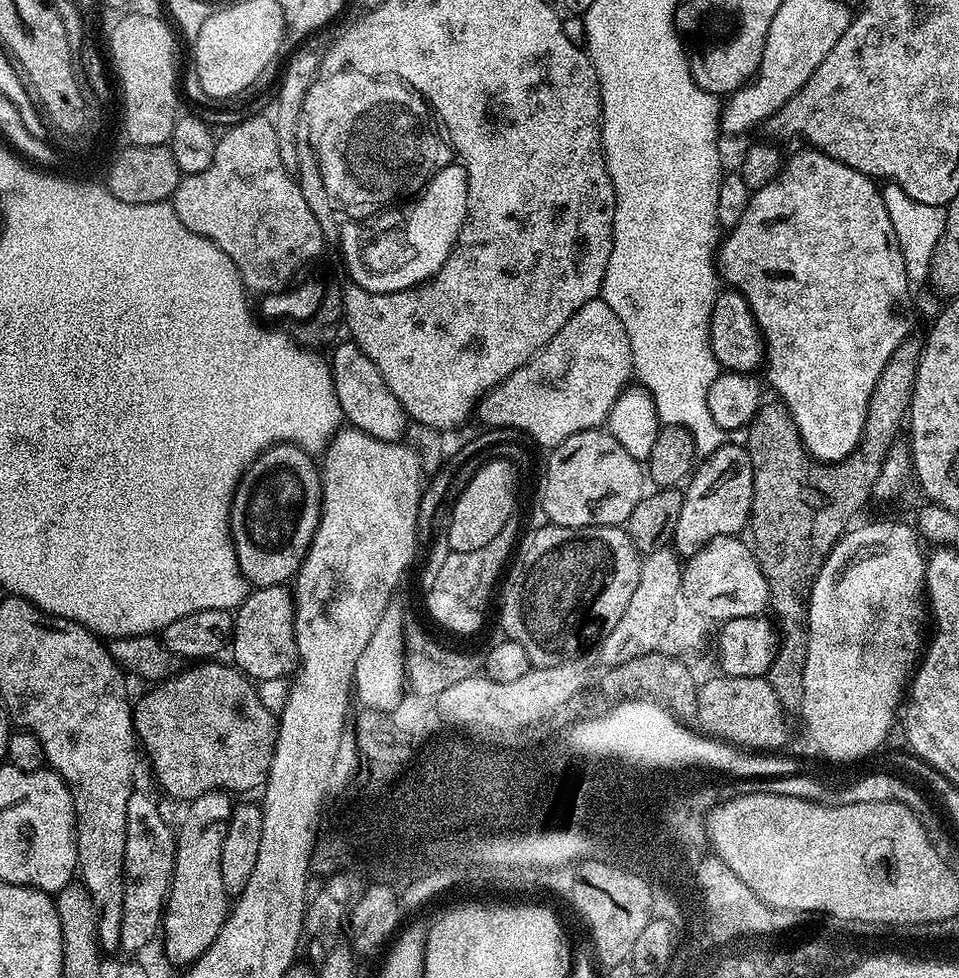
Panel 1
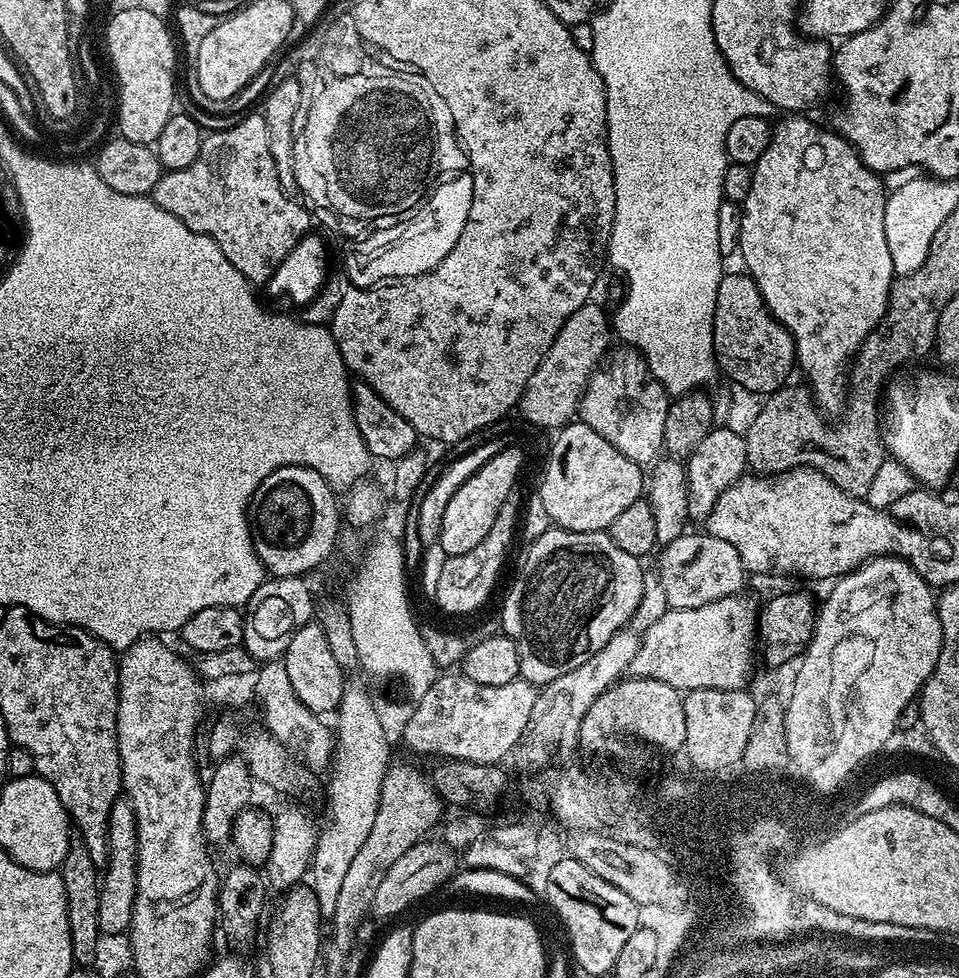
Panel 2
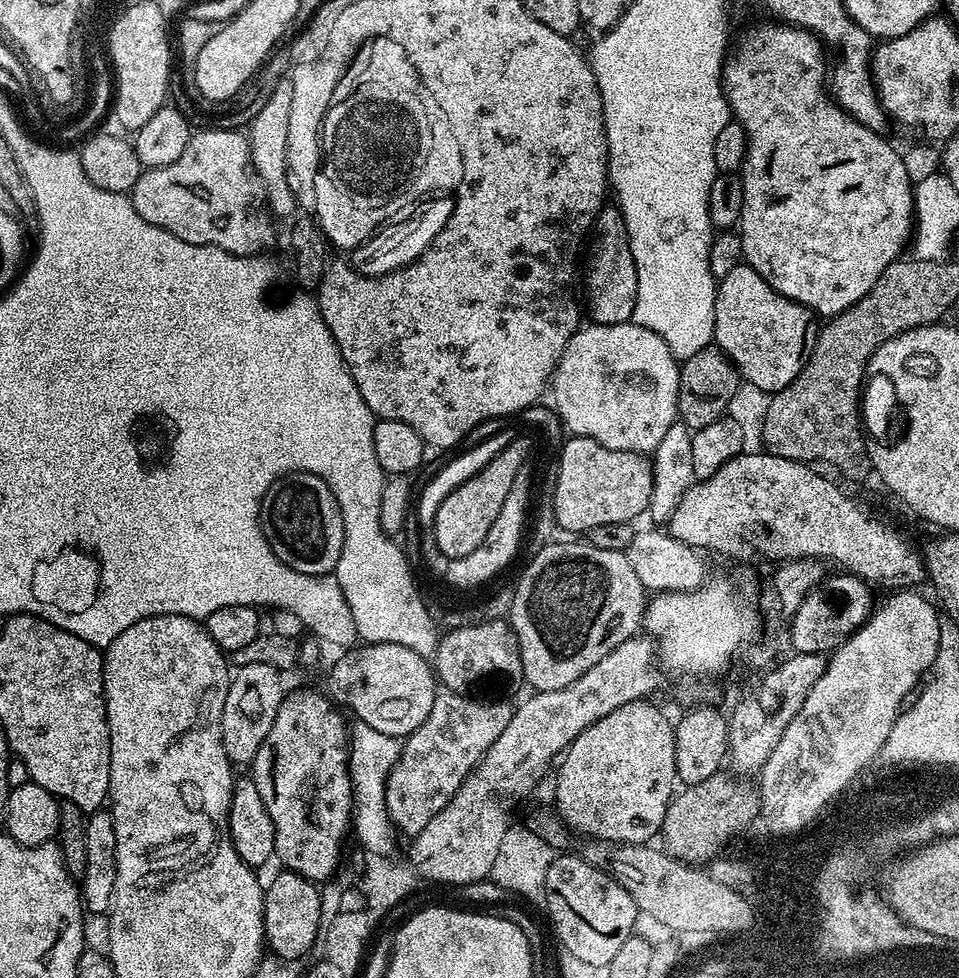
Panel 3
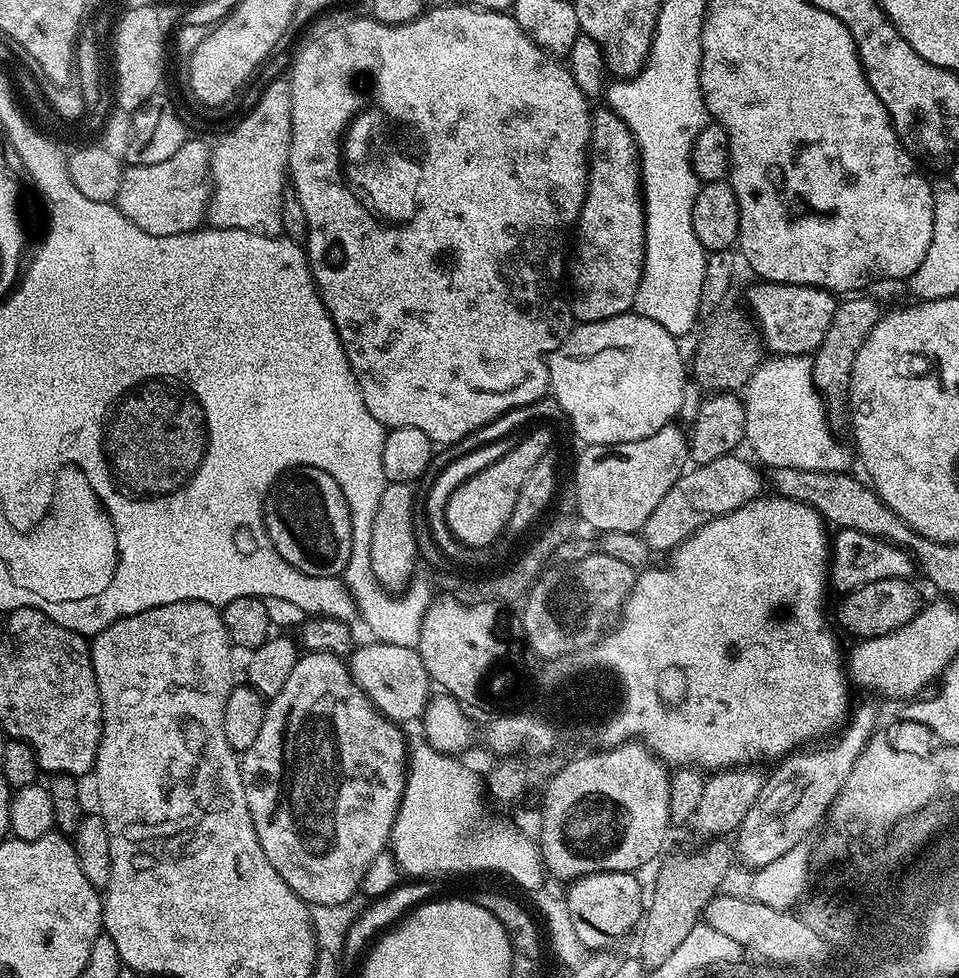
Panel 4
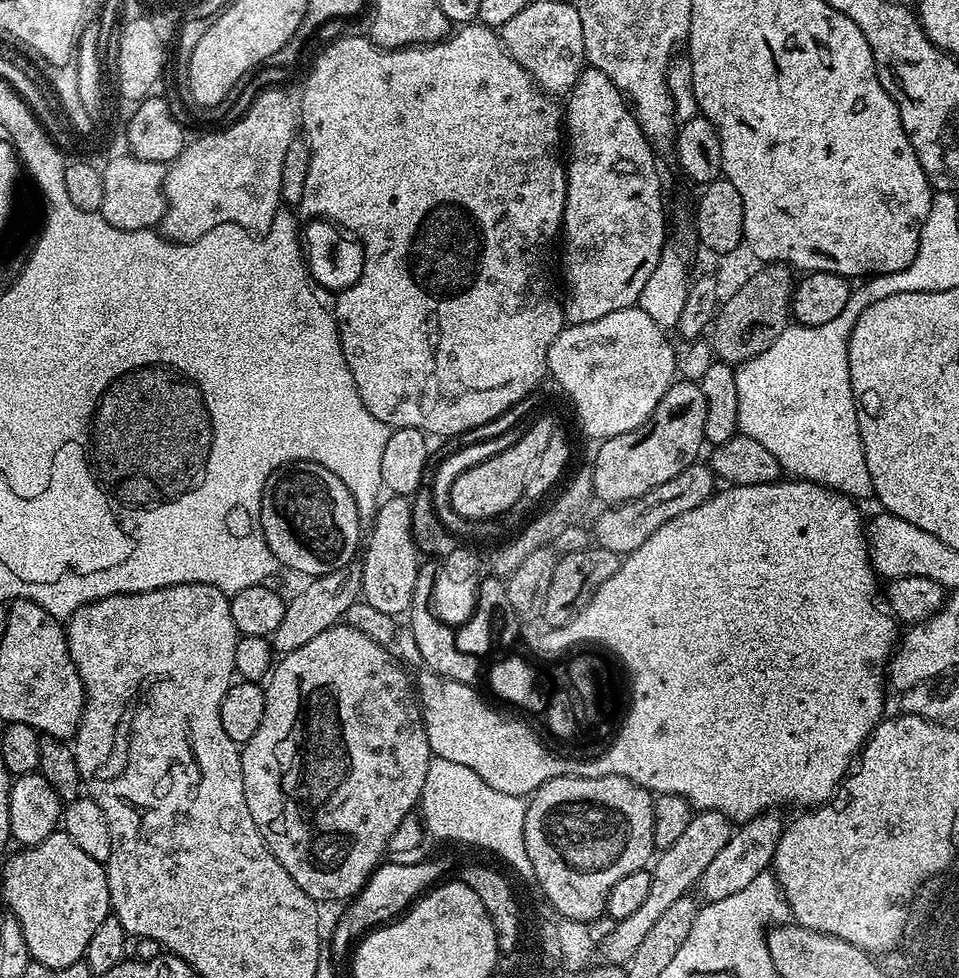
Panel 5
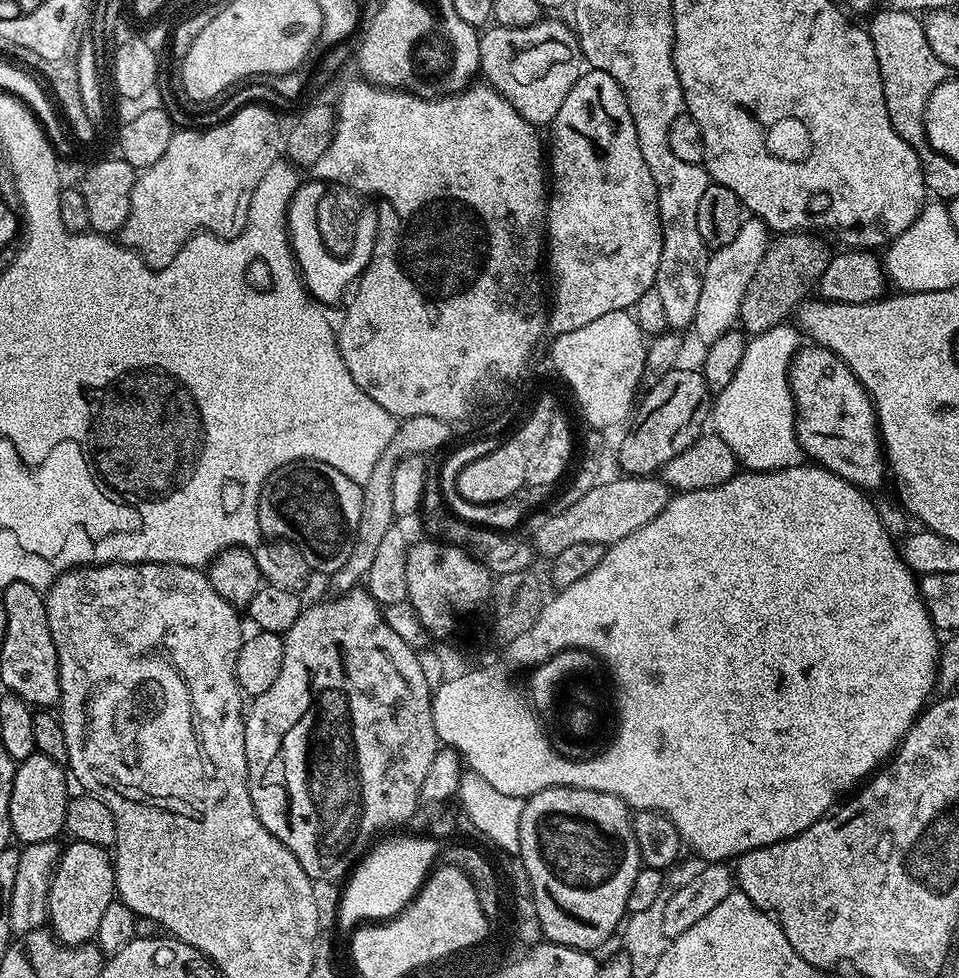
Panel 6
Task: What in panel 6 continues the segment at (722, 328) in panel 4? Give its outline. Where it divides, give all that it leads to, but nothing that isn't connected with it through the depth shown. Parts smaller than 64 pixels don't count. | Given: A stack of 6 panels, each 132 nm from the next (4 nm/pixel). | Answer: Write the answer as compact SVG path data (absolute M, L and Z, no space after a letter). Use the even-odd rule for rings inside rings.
M808 230L786 232L769 243L742 297L738 324L745 333L765 332L785 323L809 299L808 291L819 285L822 270L826 270L830 259L827 246L816 236L819 235Z

